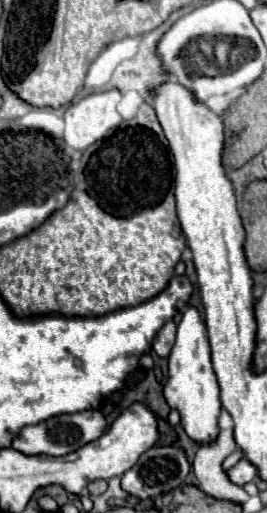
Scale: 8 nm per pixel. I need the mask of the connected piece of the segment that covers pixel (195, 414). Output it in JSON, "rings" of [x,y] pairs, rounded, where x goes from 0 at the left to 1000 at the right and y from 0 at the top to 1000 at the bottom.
{"rings":[[[708,596],[685,608],[685,620],[663,635],[663,663],[648,671],[648,682],[633,690],[633,737],[618,749],[618,776],[640,795],[663,795],[678,807],[678,827],[708,854],[753,865],[783,865],[805,858],[820,842],[820,803],[828,803],[828,780],[820,780],[820,749],[805,741],[805,725],[790,713],[790,686],[783,686],[783,663],[775,643],[753,624],[753,612],[730,596]]]}

